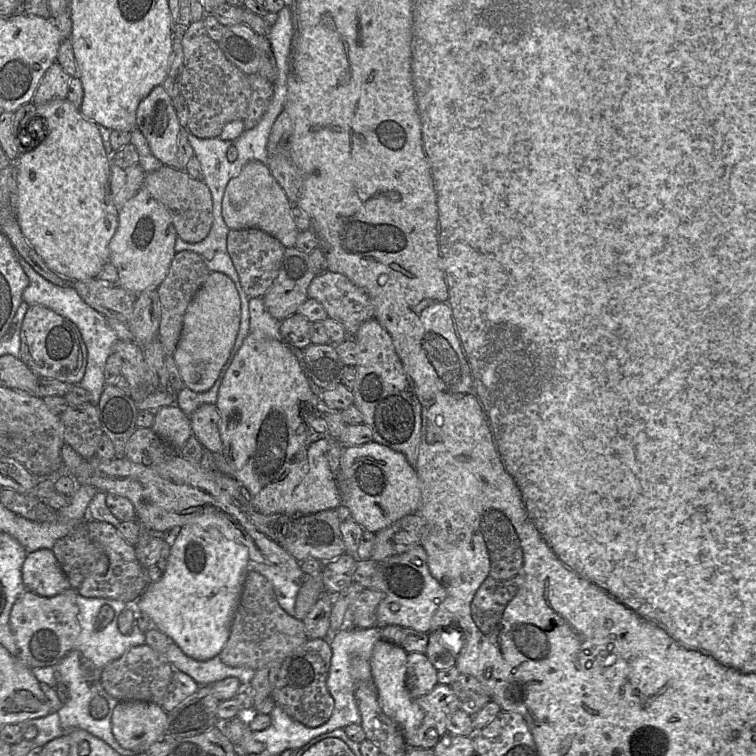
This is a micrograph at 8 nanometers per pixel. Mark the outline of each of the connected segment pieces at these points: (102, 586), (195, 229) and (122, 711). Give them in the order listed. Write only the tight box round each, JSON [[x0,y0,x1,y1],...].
[[77,520,149,605],[143,165,212,243],[111,701,168,753]]

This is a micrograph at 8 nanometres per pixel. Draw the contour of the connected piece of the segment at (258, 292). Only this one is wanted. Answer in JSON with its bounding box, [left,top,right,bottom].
[227,228,285,297]

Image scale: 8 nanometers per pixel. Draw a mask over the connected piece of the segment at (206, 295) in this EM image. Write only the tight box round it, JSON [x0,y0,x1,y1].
[173,272,240,393]

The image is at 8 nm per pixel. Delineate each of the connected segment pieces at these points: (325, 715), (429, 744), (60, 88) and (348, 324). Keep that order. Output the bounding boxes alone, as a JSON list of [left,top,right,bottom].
[[271,639,334,728],[404,683,460,749],[31,61,71,106],[308,271,374,337]]

